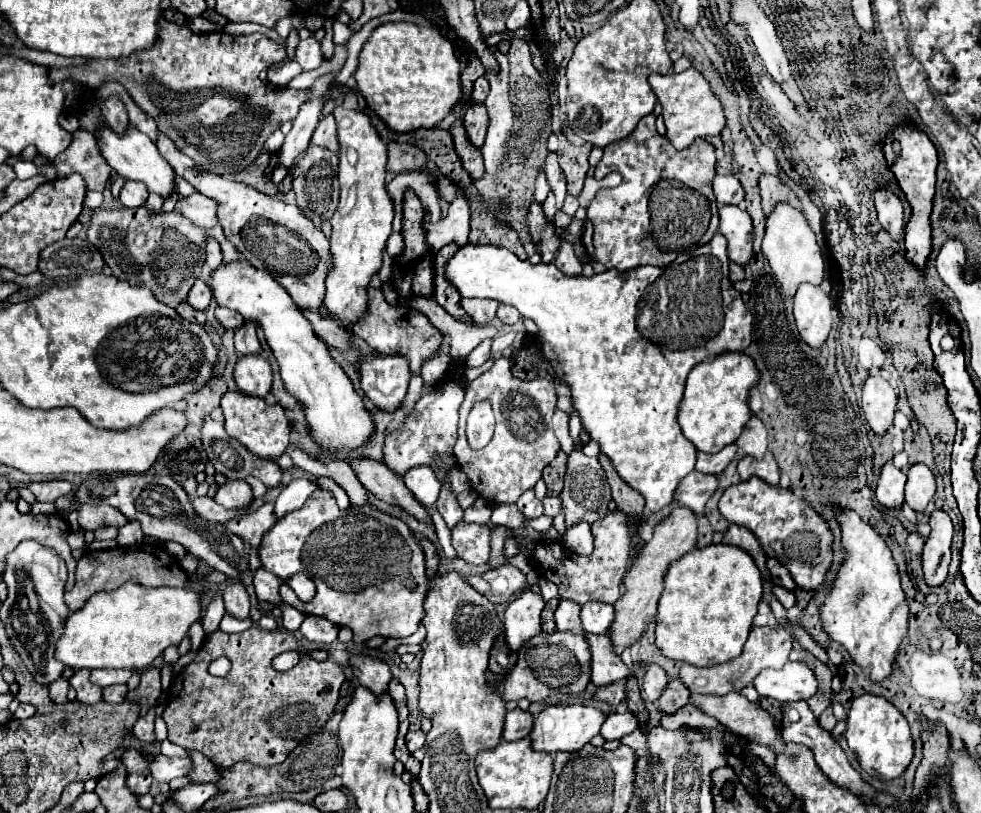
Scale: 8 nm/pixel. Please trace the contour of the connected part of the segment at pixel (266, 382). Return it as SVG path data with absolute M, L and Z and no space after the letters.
M261 355L239 357L235 365L235 381L241 393L265 399L271 393L271 383L273 383L269 361Z

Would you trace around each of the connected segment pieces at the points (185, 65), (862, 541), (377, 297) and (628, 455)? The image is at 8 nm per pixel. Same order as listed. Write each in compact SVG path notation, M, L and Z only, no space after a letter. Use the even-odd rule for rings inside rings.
M161 19L159 25L159 43L153 49L137 51L121 59L95 59L85 69L51 69L51 81L59 83L69 75L73 75L75 81L85 83L89 87L99 87L105 81L117 81L129 91L133 101L155 119L159 131L163 131L181 153L189 155L195 161L195 165L207 169L207 173L215 173L221 177L241 173L243 169L255 163L255 159L263 151L265 139L271 137L283 121L293 121L297 117L297 111L303 105L303 101L311 97L311 89L265 87L261 73L265 73L265 69L271 65L282 62L286 50L261 33L239 37L229 33L193 33L191 29L179 27L167 19Z
M837 509L837 513L847 559L833 583L833 591L821 605L821 621L825 631L849 651L851 659L867 669L873 681L879 681L891 673L899 643L907 635L909 605L899 583L897 565L885 541L863 523L857 513L841 509Z
M369 287L367 297L369 297L367 299L367 317L363 317L363 321L359 321L359 325L347 325L345 329L349 333L353 333L355 337L361 337L363 341L367 341L367 345L379 355L401 355L401 357L405 357L409 361L411 375L413 377L419 375L423 363L429 361L433 355L437 355L437 351L441 349L443 335L419 311L415 311L411 307L391 307L383 299L381 289Z
M715 233L715 237L703 245L701 249L697 249L697 255L693 255L691 259L683 261L683 263L673 263L667 267L635 267L629 271L617 271L617 269L609 269L603 271L601 275L593 275L593 277L585 277L585 275L563 275L553 263L539 263L539 265L531 265L529 261L521 261L517 259L511 251L503 249L503 247L491 247L491 245L465 245L459 247L459 251L453 255L453 259L447 263L447 277L449 281L457 287L461 297L487 297L487 299L497 299L499 303L507 303L519 309L519 313L525 319L533 319L539 327L539 339L541 339L541 349L543 349L543 357L553 365L555 373L569 385L571 395L573 395L573 403L575 409L581 415L581 425L583 429L589 433L591 441L599 443L601 453L605 453L613 467L617 469L617 473L621 475L621 479L625 483L629 483L633 489L637 489L643 497L645 497L645 507L649 511L661 511L665 505L673 503L673 495L675 489L679 487L679 481L691 473L695 469L695 461L697 461L697 449L695 445L691 445L677 423L677 415L679 415L679 405L683 399L683 389L685 389L685 379L689 375L689 369L695 367L699 361L709 361L719 353L725 351L743 351L747 349L747 345L751 343L751 331L753 331L753 315L749 313L749 309L745 307L745 303L741 301L741 293L733 287L733 283L729 281L729 257L727 257L727 241L721 233Z

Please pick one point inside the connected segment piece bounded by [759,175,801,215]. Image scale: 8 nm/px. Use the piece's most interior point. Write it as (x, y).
(772, 190)

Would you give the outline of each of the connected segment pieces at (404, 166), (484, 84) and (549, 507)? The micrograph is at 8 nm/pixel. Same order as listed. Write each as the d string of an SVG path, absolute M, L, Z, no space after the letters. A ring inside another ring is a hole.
M389 143L387 153L389 153L389 161L387 161L387 171L389 173L403 173L403 171L425 169L427 167L425 153L415 145Z
M479 77L475 83L473 83L473 93L471 93L471 99L477 101L477 103L483 103L485 97L489 93L489 81L485 77Z
M545 497L545 499L543 499L543 505L545 505L545 515L551 517L551 519L561 511L561 501L559 501L559 497Z

